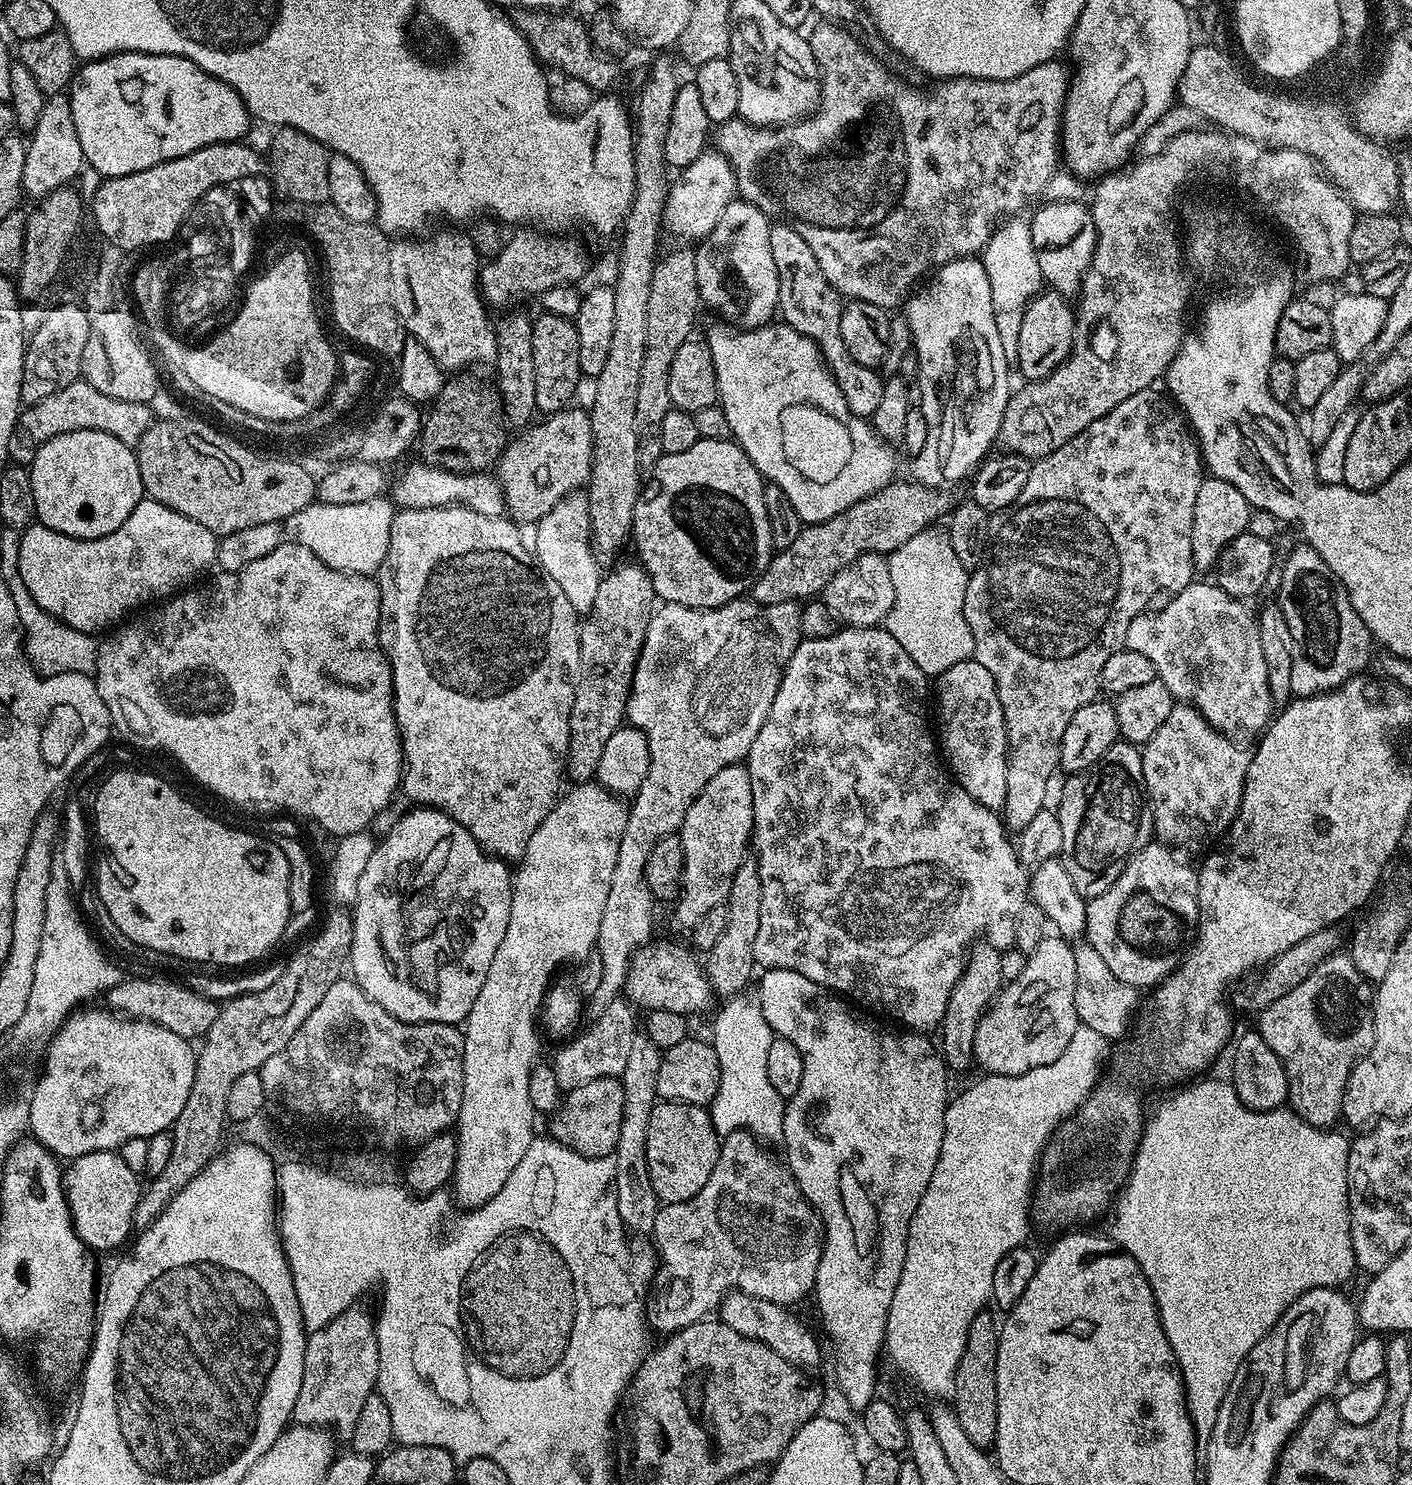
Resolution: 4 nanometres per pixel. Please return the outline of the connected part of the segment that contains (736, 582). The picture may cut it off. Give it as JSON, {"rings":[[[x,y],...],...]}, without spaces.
{"rings":[[[702,440],[690,450],[682,450],[682,454],[665,454],[660,461],[650,469],[649,478],[643,485],[640,498],[634,506],[634,518],[632,519],[631,543],[636,543],[638,562],[646,570],[650,582],[654,582],[654,590],[657,597],[666,604],[681,604],[691,608],[721,608],[723,604],[731,604],[733,600],[743,597],[751,589],[752,583],[766,570],[766,566],[772,561],[774,549],[770,538],[770,518],[764,501],[765,479],[760,471],[750,462],[735,440]]]}

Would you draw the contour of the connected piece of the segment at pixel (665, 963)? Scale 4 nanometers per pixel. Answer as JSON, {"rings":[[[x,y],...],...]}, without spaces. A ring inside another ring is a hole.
{"rings":[[[649,942],[632,955],[623,995],[637,1009],[670,1010],[687,1017],[691,1017],[692,1012],[706,1011],[714,1001],[714,993],[707,971],[702,967],[701,961],[700,964],[696,961],[697,953],[691,947],[683,948],[680,944],[656,943]]]}

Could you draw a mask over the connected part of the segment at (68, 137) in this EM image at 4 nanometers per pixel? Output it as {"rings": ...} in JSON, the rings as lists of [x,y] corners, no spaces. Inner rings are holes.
{"rings":[[[67,95],[47,97],[42,106],[42,115],[38,118],[38,126],[34,126],[26,144],[22,170],[25,193],[29,197],[32,195],[33,201],[39,202],[54,190],[69,187],[72,179],[81,175],[85,164],[82,142],[78,142],[78,129],[74,126],[74,114],[70,110]]]}

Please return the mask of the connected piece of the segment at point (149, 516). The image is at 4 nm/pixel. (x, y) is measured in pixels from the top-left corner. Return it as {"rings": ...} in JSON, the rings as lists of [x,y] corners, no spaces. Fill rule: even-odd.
{"rings":[[[147,498],[140,500],[138,506],[134,506],[130,518],[126,518],[126,522],[122,522],[118,530],[102,538],[70,538],[58,530],[50,530],[39,522],[29,524],[19,535],[17,566],[22,581],[30,590],[34,601],[42,610],[49,612],[66,626],[89,634],[103,633],[119,625],[129,614],[153,602],[171,598],[185,586],[191,585],[195,581],[192,579],[199,572],[206,571],[208,567],[211,569],[215,565],[218,539],[213,532],[206,530],[206,526],[198,526],[198,522],[186,518],[186,514],[178,514],[170,510],[170,506],[162,506],[158,501]]]}

